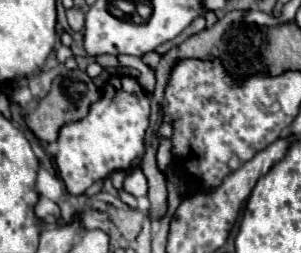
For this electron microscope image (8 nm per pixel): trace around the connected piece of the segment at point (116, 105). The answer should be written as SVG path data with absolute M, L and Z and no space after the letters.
M122 76L120 82L122 88L112 98L102 96L90 106L90 112L86 118L82 118L82 122L70 122L62 126L58 134L58 174L64 180L66 190L74 196L84 194L92 182L106 178L110 172L126 170L134 158L144 154L144 132L148 128L150 98L146 92L142 92L134 78Z

